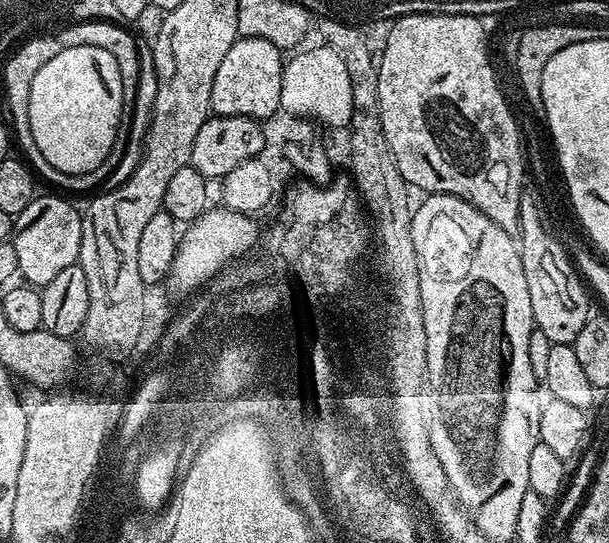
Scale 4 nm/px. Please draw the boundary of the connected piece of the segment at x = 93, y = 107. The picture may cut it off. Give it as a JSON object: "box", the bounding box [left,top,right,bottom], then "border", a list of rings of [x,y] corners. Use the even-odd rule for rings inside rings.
{"box":[28,46,125,176],"border":[[[98,46],[63,48],[34,74],[28,113],[30,134],[50,166],[71,176],[92,172],[110,154],[121,131],[120,116],[125,115],[118,62]]]}

